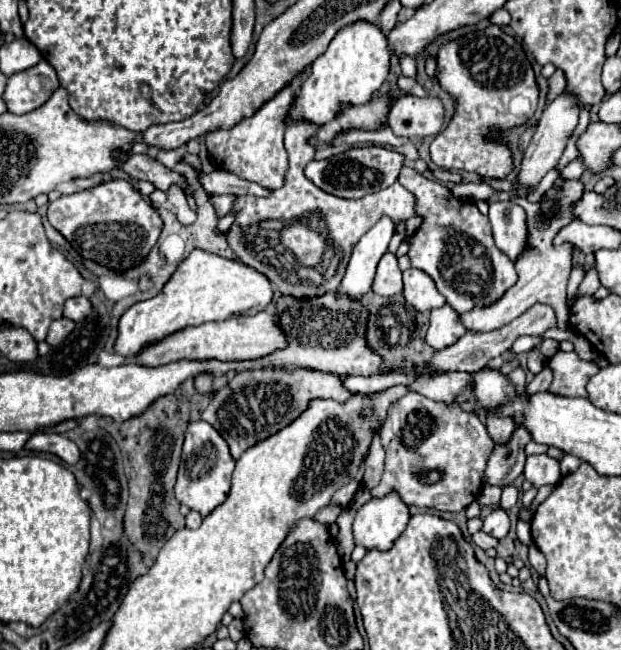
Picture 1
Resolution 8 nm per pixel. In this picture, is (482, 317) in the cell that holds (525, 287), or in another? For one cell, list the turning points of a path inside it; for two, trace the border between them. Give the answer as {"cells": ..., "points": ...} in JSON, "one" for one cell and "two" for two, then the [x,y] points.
{"cells":"one","points":[[505,304]]}

